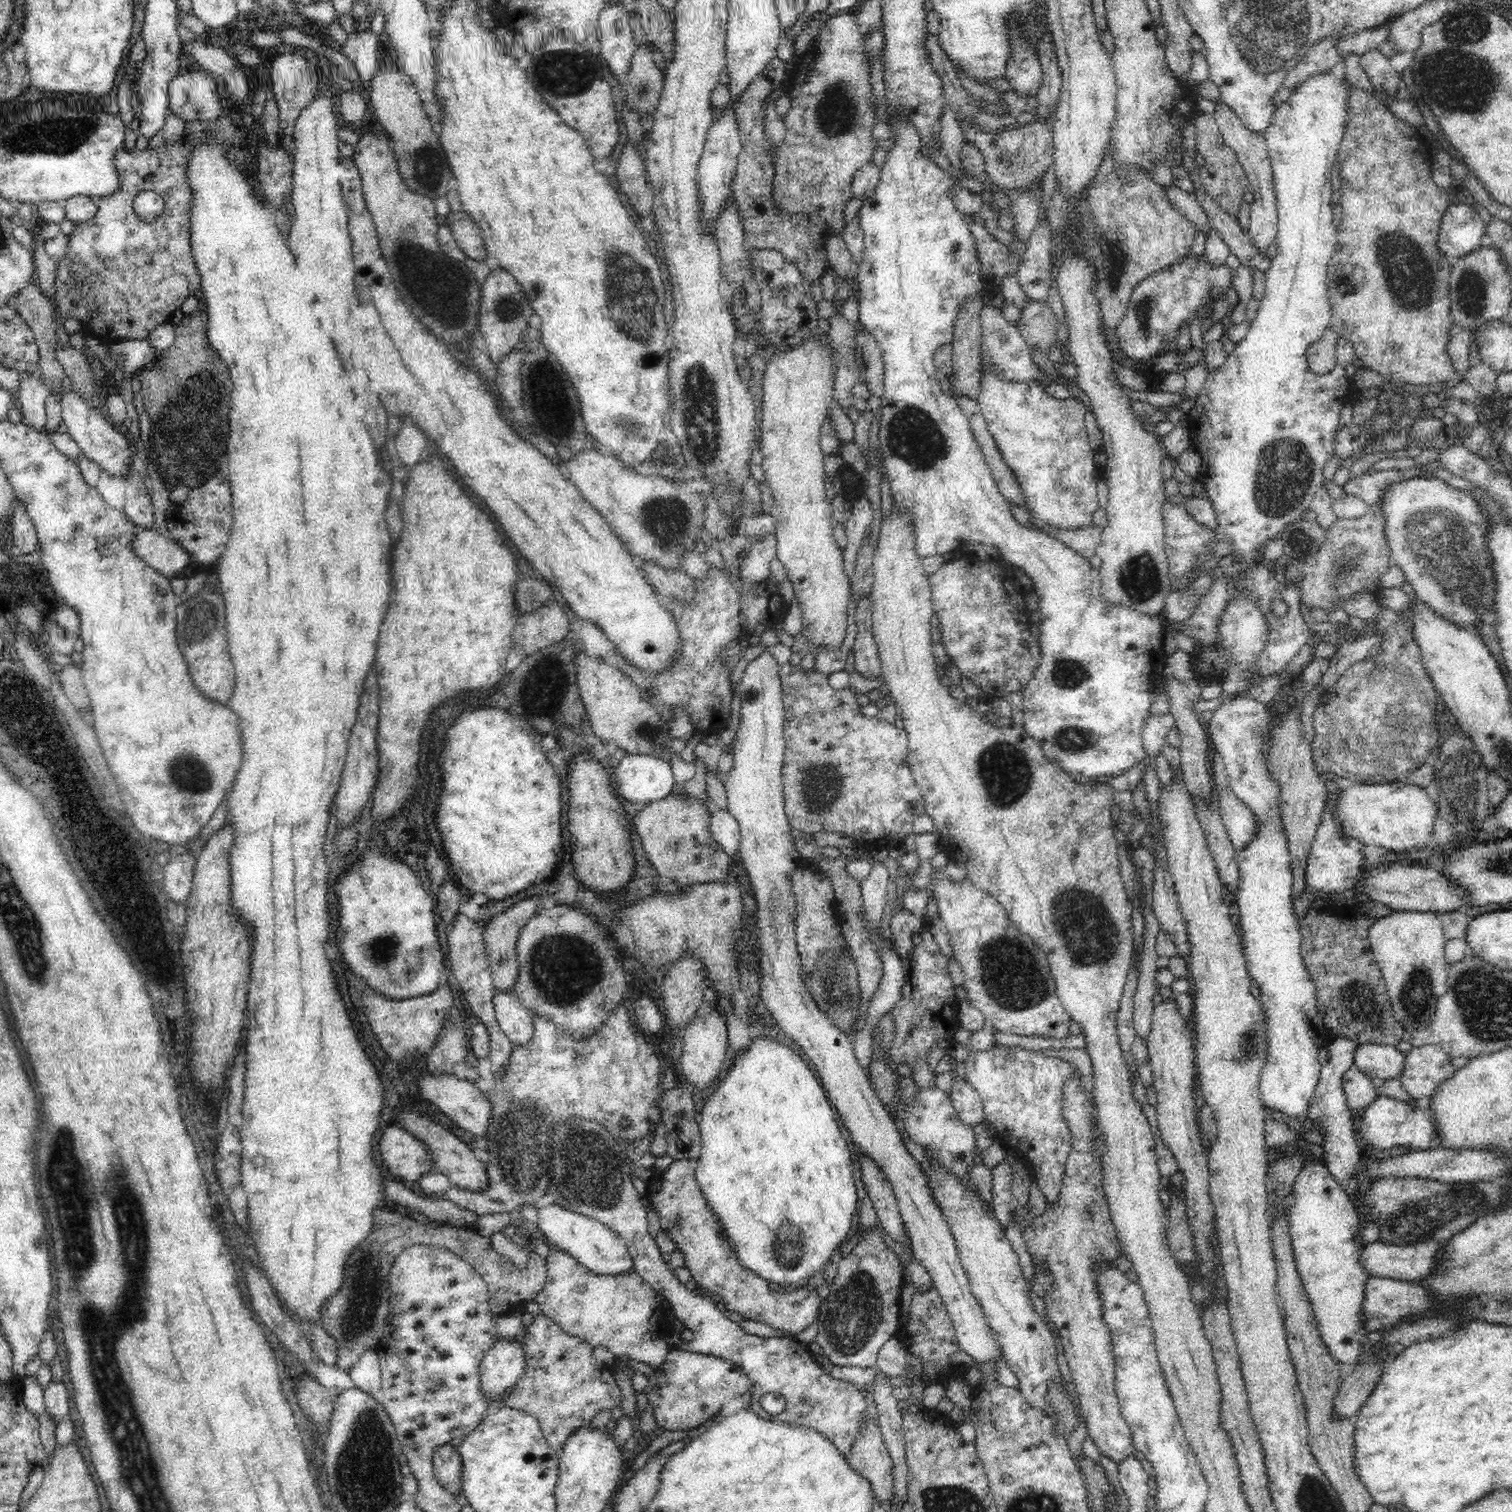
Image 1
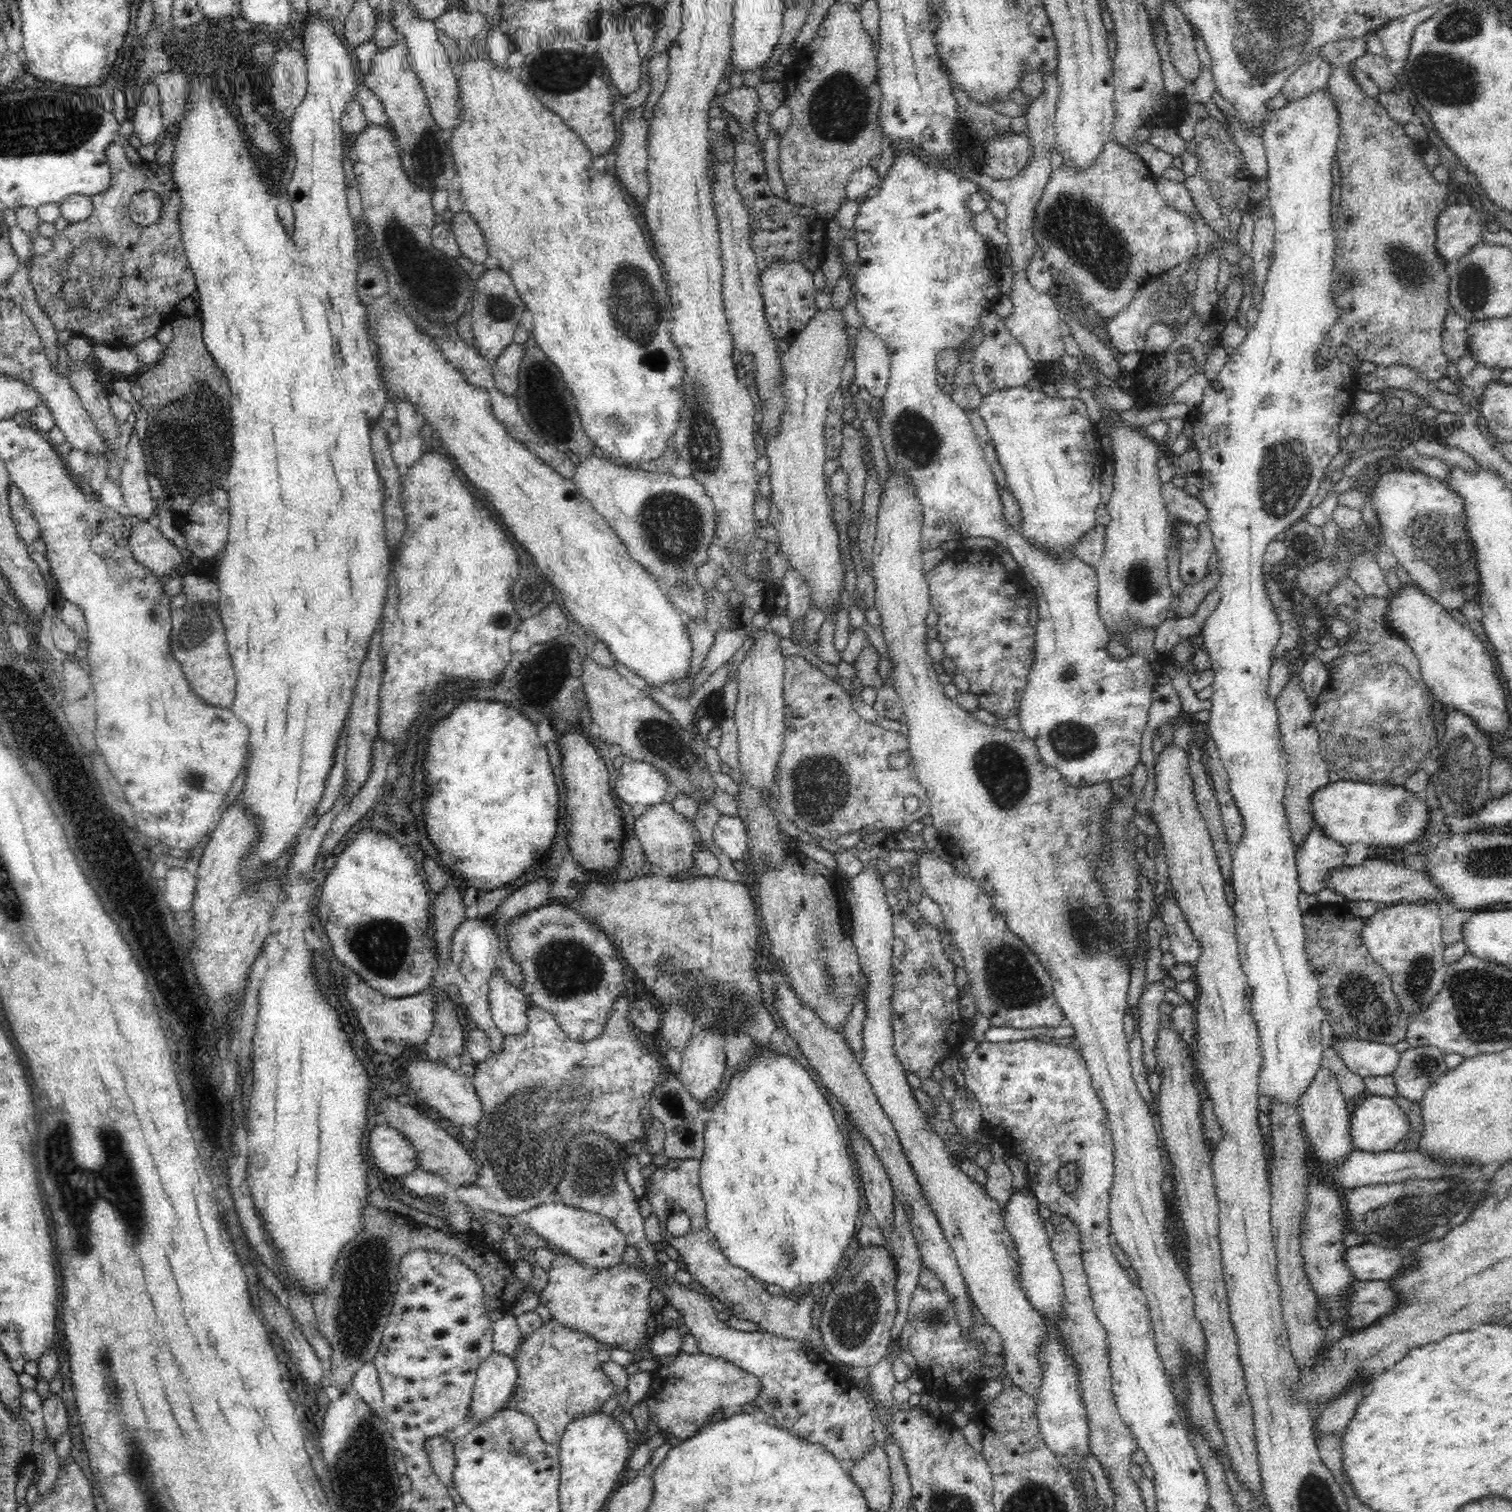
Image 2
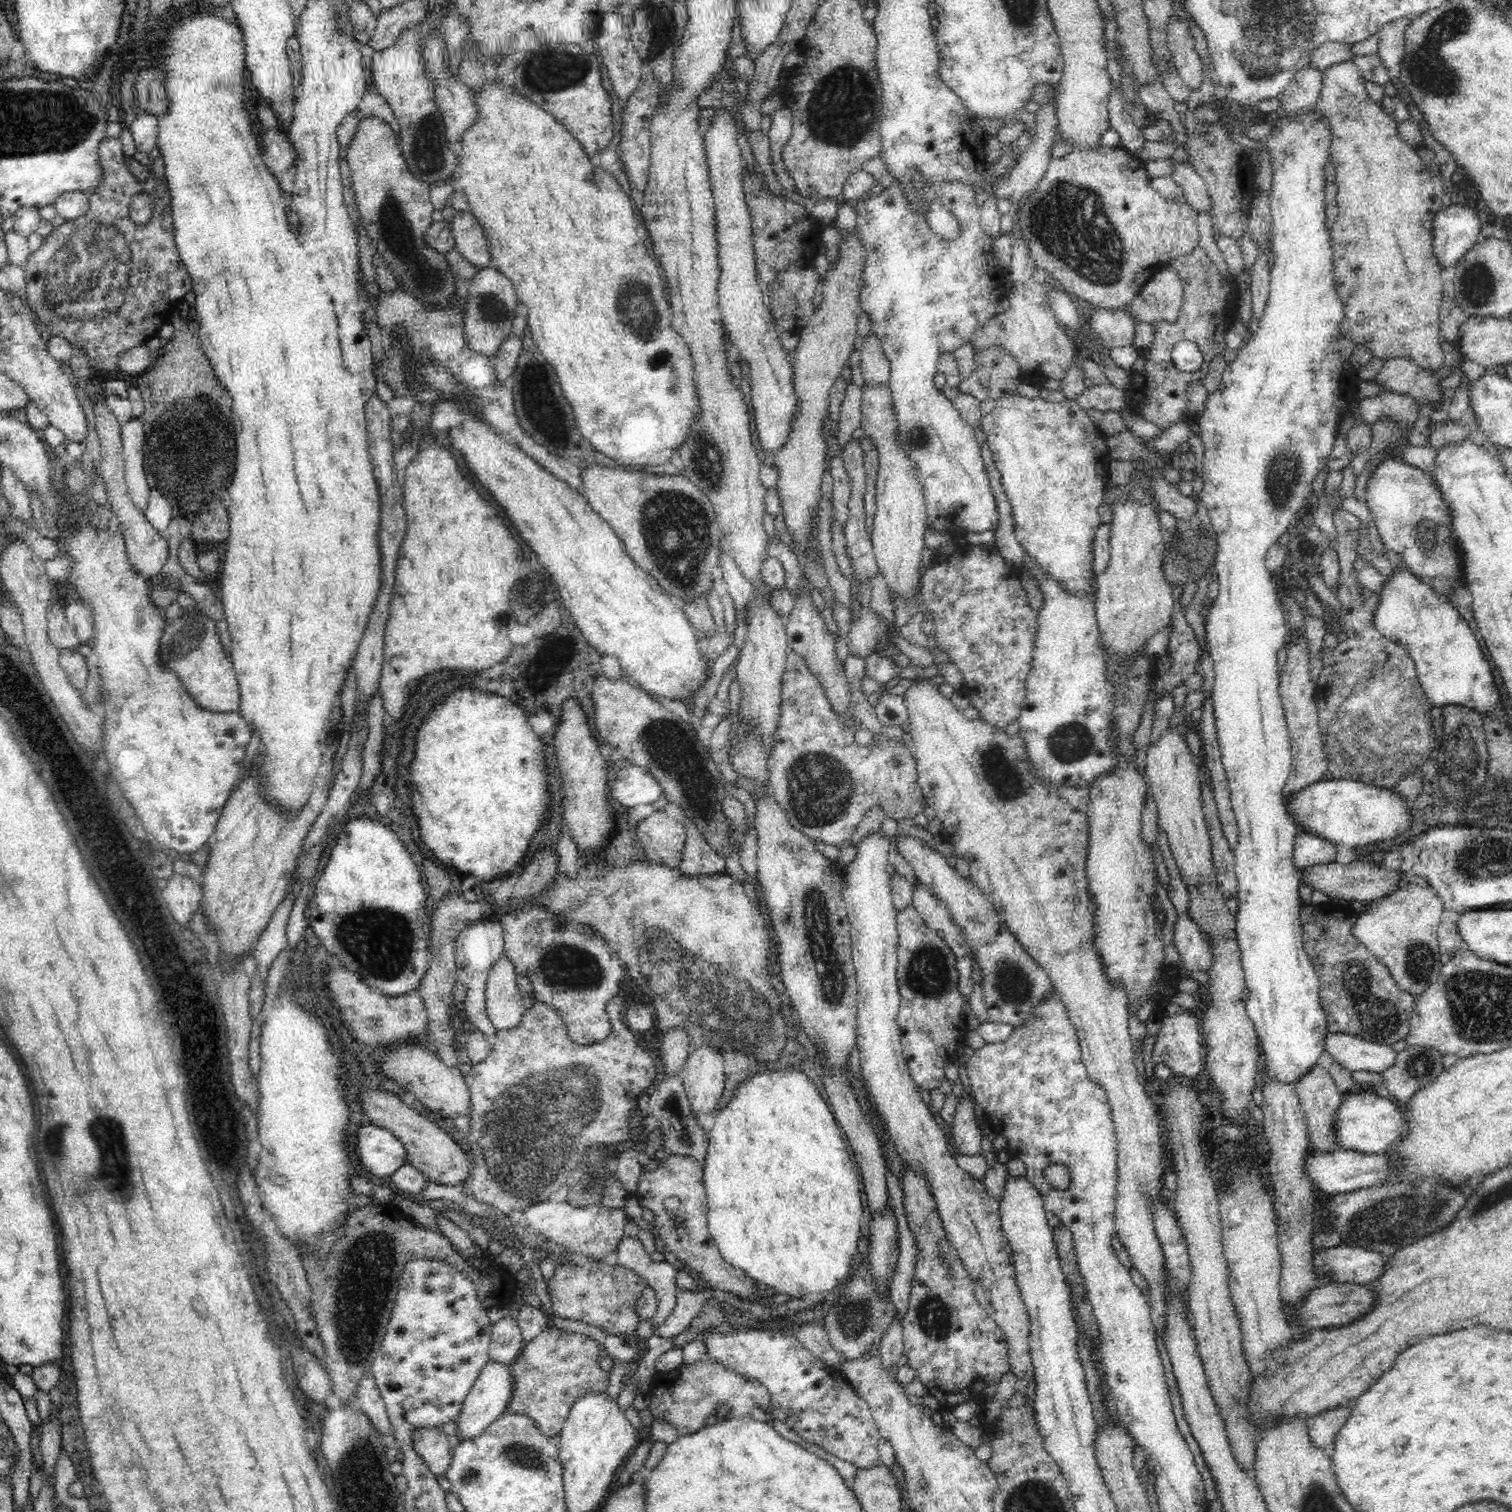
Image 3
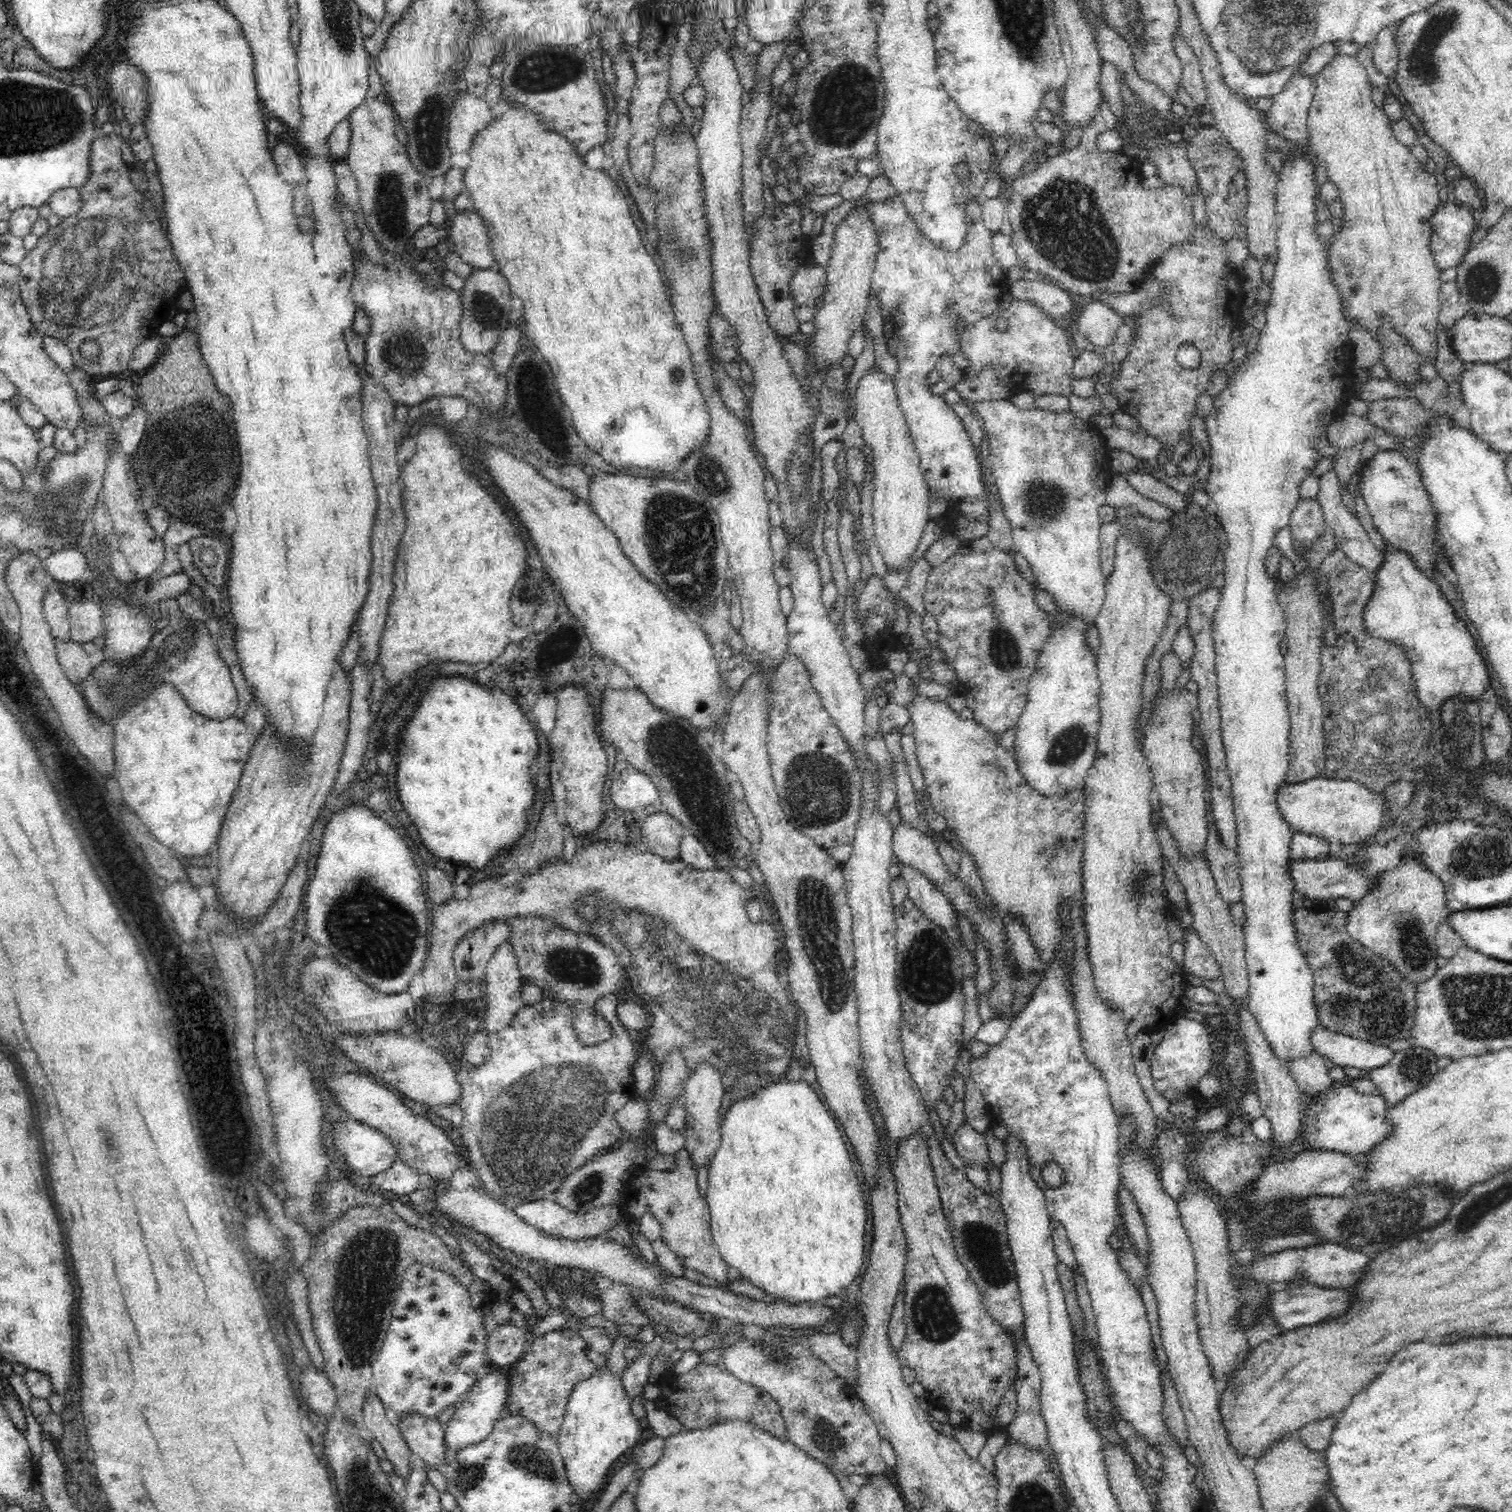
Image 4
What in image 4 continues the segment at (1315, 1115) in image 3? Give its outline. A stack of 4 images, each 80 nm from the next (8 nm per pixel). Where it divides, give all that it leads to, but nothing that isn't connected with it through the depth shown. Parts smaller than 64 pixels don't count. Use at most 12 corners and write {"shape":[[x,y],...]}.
{"shape":[[1317,1052],[1290,1064],[1302,1098],[1334,1083]]}

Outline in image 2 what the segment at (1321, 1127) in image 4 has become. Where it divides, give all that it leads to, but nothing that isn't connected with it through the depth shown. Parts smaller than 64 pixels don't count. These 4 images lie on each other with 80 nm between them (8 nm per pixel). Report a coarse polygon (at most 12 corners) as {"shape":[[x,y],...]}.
{"shape":[[1393,1098],[1350,1104],[1356,1150],[1391,1151],[1410,1130]]}

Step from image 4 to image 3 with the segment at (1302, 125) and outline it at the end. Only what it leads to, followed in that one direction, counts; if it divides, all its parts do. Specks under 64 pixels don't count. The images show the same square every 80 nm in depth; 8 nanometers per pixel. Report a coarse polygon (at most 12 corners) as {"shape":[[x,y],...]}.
{"shape":[[1306,66],[1277,96],[1282,114],[1302,114],[1319,99],[1323,72]]}

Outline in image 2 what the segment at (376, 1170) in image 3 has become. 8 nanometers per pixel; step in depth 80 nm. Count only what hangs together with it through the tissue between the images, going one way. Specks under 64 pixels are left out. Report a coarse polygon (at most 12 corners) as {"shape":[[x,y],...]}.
{"shape":[[383,1123],[369,1132],[369,1155],[384,1178],[420,1168],[413,1143]]}

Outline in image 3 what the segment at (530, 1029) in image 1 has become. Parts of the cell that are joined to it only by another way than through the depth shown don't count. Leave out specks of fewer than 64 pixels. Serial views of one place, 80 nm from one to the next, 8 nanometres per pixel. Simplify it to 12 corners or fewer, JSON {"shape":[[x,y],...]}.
{"shape":[[506,953],[485,986],[485,1009],[496,1030],[516,1028],[528,1000]]}

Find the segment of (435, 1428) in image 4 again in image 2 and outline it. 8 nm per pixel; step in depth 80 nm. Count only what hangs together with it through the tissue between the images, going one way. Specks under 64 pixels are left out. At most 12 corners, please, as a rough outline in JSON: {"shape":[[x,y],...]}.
{"shape":[[426,1442],[429,1465],[441,1483],[453,1484],[454,1443]]}

